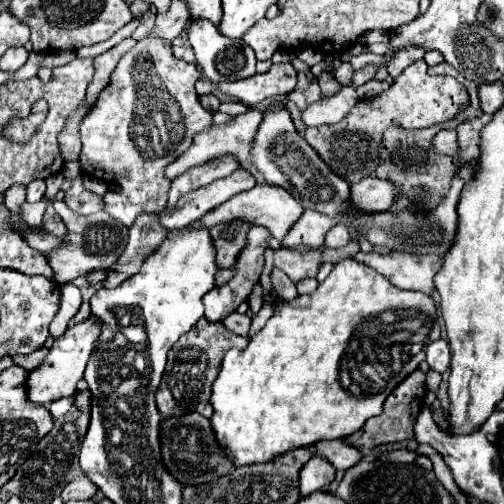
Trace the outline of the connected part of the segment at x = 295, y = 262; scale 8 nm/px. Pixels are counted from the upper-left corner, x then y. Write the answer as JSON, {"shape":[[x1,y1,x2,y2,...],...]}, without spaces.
{"shape":[[280,248,274,252,274,266,288,274,292,282,300,282,304,278,312,278,320,266,320,250,312,250,308,254,298,254,288,248]]}

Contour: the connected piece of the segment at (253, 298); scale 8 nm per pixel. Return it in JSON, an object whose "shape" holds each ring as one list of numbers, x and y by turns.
{"shape":[[260,284,254,286,248,302,250,302,250,310,252,310,254,314,258,314,258,310,262,308,262,302,264,302,264,294,262,294,262,286,260,286]]}

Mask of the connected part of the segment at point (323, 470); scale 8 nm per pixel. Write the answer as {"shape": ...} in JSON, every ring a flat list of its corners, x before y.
{"shape":[[312,456,300,470,300,494,312,494,334,480,336,470,322,456]]}

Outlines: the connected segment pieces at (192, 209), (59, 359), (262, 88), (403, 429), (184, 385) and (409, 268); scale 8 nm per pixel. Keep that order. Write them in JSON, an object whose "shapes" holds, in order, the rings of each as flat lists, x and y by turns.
{"shapes":[[[238,168,236,172,232,172,232,176,216,180,200,190,192,190,186,196,182,196,176,210,164,208,160,212,160,222,166,230,184,228,190,222,200,220,200,216,208,214,212,208,224,204,224,200,230,200,232,196,246,192,248,188,254,186,256,186,256,178,244,168]],[[92,314,78,326,68,328,60,338,56,338,40,368,34,368,28,376,28,398,36,404,48,404,52,400,74,394,76,382,84,376,84,368,88,364,88,358,92,356,96,340,100,340,100,320,96,320,96,316]],[[272,64,266,74,254,74,246,80,220,82,218,90,246,106,256,106,272,96,290,94,296,88,296,70,292,64]],[[416,370,396,390,392,390,388,400,384,402,384,412,372,420,368,420,368,424,364,424,364,428,360,428,360,432,346,436,344,442,352,444,358,450,380,448,384,444,394,444,394,442,404,442,404,440,410,442,414,438,414,422,416,422,418,412,422,410,422,400,426,400,426,376,424,376,424,372]],[[200,318,186,336,180,338,168,352,168,364,156,390,156,406,162,416,180,416,186,412,200,412,202,416,212,416,212,384,220,372,220,364,224,354,230,348,244,350,248,346,248,338,236,336,234,332,226,330,222,322,210,322]],[[358,252,356,260,370,264,376,272,386,276,394,286,402,290,416,290,424,294,432,294,434,290,434,276,442,268,440,256,430,254,376,254,376,252]]]}

